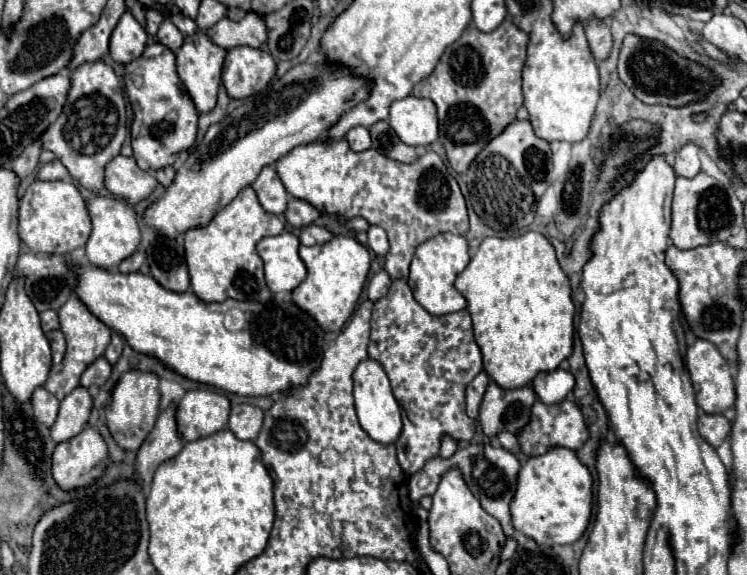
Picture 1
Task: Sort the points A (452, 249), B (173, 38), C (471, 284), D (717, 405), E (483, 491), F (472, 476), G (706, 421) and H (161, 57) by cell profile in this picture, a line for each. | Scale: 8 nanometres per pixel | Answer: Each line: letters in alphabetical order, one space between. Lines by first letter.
A
B
C
D
E F
G
H

